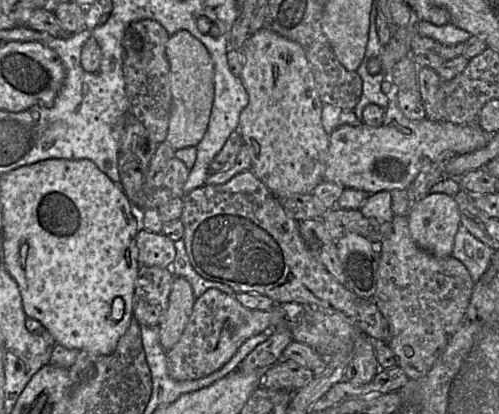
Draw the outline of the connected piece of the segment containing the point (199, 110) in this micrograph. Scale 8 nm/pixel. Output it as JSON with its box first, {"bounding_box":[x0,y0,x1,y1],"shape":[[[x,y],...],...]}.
{"bounding_box":[165,30,214,151],"shape":[[[187,30],[170,36],[165,48],[170,65],[172,105],[166,142],[177,151],[196,147],[208,128],[214,100],[214,65],[204,44]]]}

